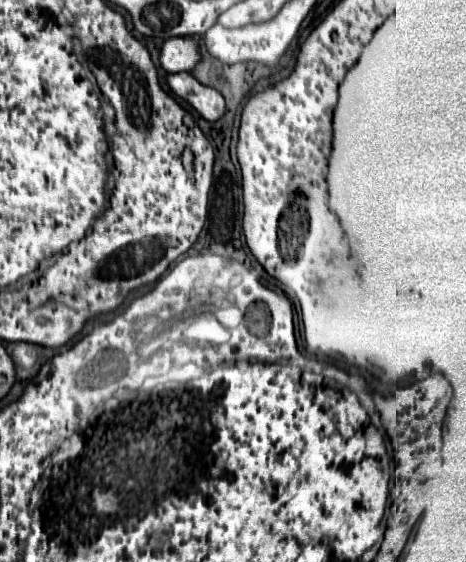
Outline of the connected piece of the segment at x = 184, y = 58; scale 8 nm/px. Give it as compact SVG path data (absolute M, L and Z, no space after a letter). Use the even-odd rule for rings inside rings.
M170 38L160 50L160 64L166 72L190 72L198 66L200 44L194 38Z

